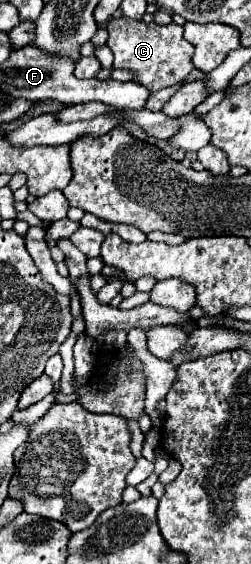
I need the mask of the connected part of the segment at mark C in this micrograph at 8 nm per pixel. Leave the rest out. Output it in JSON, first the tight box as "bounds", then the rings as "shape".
{"bounds":[106,16,194,92],"shape":[[[122,16],[122,18],[112,18],[106,30],[108,30],[106,46],[110,46],[110,50],[114,52],[114,68],[132,70],[134,72],[132,80],[136,82],[140,80],[140,84],[148,86],[152,92],[182,82],[194,68],[192,64],[194,46],[188,40],[184,40],[182,26],[174,22],[168,26],[158,26]]]}

